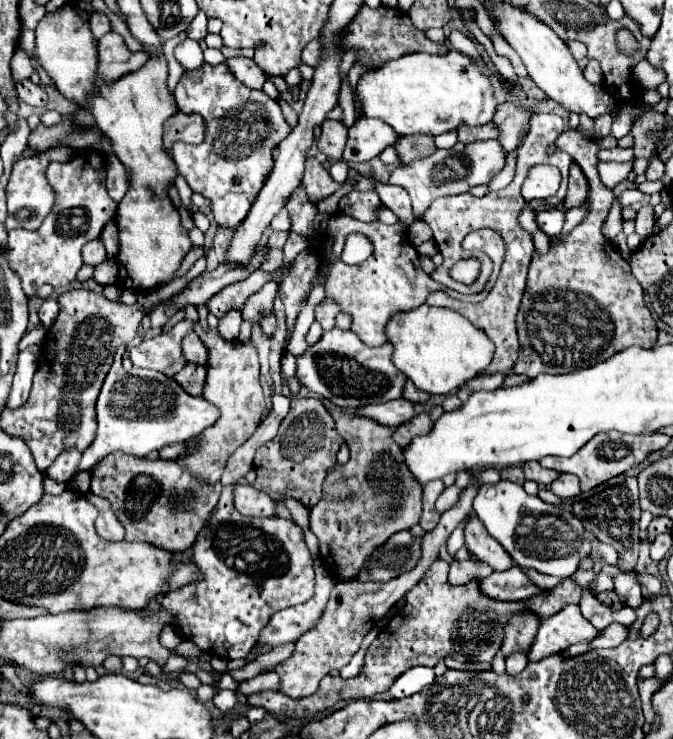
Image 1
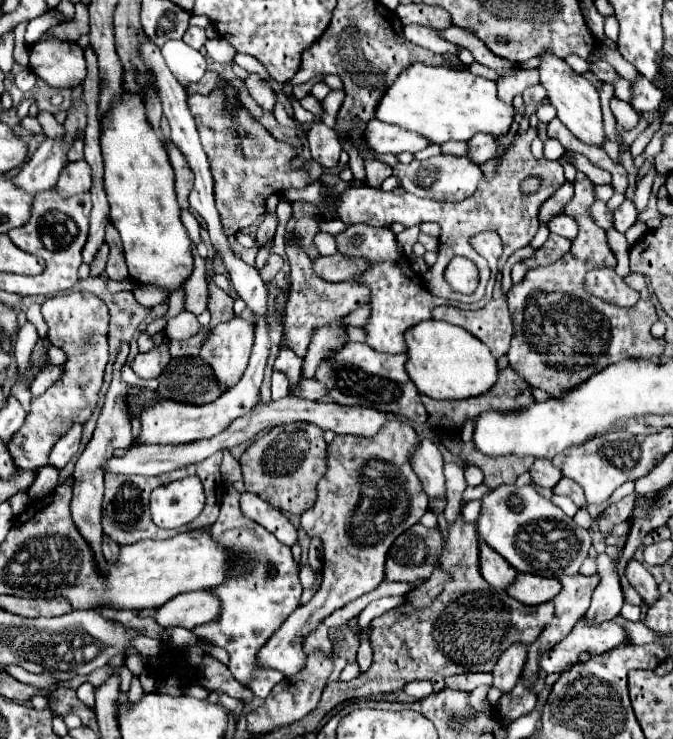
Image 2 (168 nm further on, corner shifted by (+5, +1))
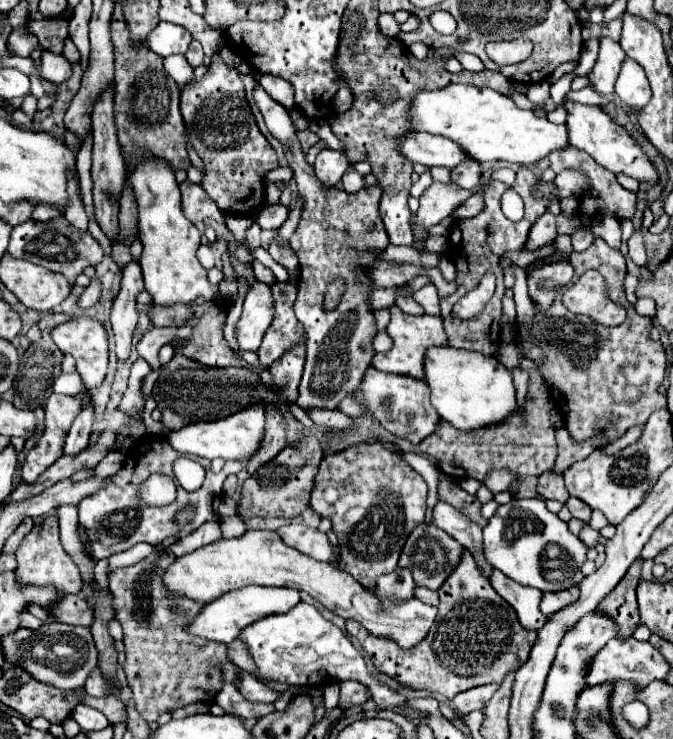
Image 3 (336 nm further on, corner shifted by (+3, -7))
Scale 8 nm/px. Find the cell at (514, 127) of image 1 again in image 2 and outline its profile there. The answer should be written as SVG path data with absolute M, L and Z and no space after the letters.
M477 133L471 141L469 141L469 157L475 161L475 163L485 163L487 159L495 157L499 151L499 143L495 137L487 135L487 133Z

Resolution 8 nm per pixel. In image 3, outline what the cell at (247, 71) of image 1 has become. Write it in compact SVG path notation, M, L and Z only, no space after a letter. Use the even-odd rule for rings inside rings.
M261 85L255 87L253 95L269 133L281 141L293 171L293 179L299 187L299 195L305 199L303 217L289 239L291 249L299 257L299 295L295 301L295 315L307 331L307 363L303 381L299 385L297 405L305 411L339 409L345 397L353 397L357 393L357 385L361 383L361 377L365 375L365 369L371 365L375 355L371 341L377 335L377 327L373 309L369 309L369 293L373 293L373 289L367 285L369 277L361 277L357 269L369 269L377 255L389 245L389 237L379 215L381 187L371 185L359 193L325 189L317 181L313 167L305 161L305 153L301 151L301 143L291 123L289 111L271 99ZM337 275L345 279L347 291L335 311L325 311L321 307L321 299L327 283Z

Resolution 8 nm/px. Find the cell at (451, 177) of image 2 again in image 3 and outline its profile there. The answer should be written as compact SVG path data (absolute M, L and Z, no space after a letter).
M433 183L425 193L423 197L419 199L421 207L417 211L417 219L413 223L413 233L415 233L415 245L417 249L421 249L427 241L427 233L429 233L429 227L437 225L441 219L449 217L449 213L453 209L457 209L459 205L465 203L465 199L469 197L471 193L465 191L465 189L459 189L457 185L443 185L443 183Z

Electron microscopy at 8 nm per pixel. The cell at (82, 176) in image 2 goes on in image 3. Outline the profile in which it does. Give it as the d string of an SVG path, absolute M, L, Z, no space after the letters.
M39 205L39 207L35 207L33 209L35 213L31 213L31 219L33 221L49 221L49 219L53 219L53 217L59 217L59 211L53 211L51 207L43 207L43 205Z

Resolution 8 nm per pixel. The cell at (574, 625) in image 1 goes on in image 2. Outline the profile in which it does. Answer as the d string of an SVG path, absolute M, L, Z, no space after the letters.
M581 617L571 633L563 641L559 641L559 645L553 645L551 649L539 653L539 665L545 673L557 673L563 671L563 667L567 665L577 663L581 651L599 655L621 643L627 643L627 635L617 623L603 621L595 625L595 621L587 621L587 617Z

